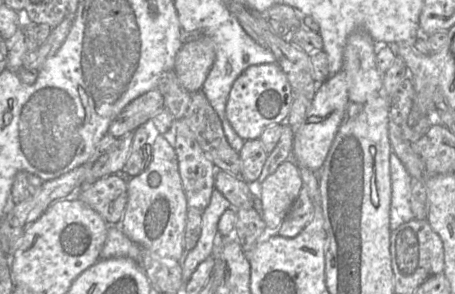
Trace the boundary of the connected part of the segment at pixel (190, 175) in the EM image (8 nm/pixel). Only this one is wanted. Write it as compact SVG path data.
M174 120L174 150L187 205L202 213L208 206L214 188L215 173L220 170L205 155L195 135L184 121Z

